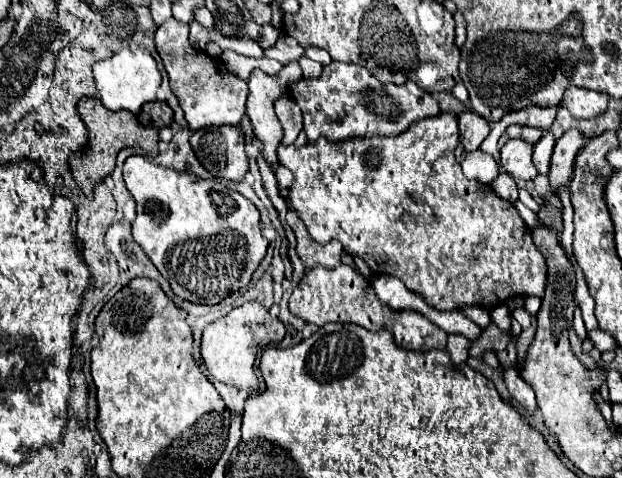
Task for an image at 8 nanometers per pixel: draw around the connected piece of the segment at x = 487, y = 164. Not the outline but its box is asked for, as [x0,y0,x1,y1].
[462,155,498,183]

